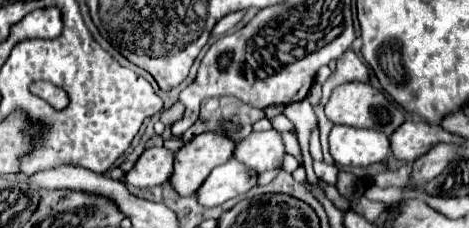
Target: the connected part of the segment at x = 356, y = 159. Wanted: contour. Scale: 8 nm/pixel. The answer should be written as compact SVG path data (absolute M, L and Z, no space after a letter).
M333 125L329 133L329 151L337 165L367 167L387 159L389 139L381 131Z

